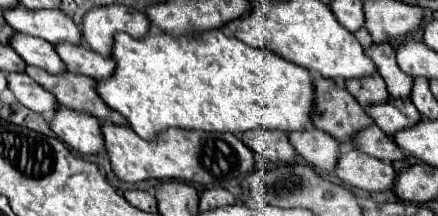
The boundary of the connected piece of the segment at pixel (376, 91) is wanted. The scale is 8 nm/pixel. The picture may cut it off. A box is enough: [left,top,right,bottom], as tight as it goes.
[345,73,389,107]

